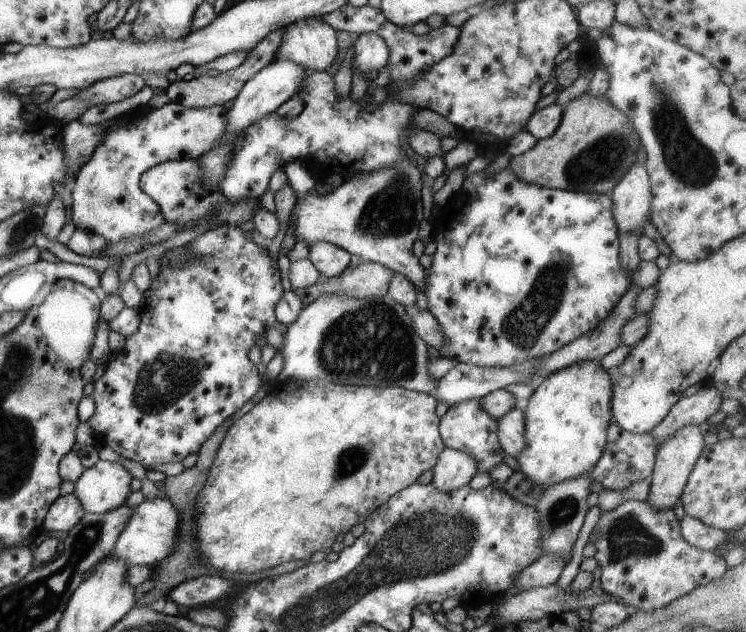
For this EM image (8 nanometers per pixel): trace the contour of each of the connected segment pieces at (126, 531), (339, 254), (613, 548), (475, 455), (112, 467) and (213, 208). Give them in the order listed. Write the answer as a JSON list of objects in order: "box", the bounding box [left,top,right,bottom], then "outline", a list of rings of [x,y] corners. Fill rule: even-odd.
[{"box":[111,498,178,568],"outline":[[[144,498],[137,506],[134,506],[133,514],[126,522],[125,528],[118,534],[111,554],[123,559],[128,566],[145,565],[156,568],[157,564],[174,551],[178,522],[178,512],[166,498]]]},{"box":[307,241,351,277],"outline":[[[323,241],[308,248],[307,259],[323,277],[336,277],[341,274],[348,267],[349,258],[351,255],[345,250]]]},{"box":[593,501,727,611],"outline":[[[645,501],[621,502],[616,508],[599,515],[593,529],[597,530],[597,538],[593,542],[593,557],[600,568],[600,588],[619,602],[623,602],[630,610],[650,611],[661,608],[699,585],[707,584],[713,578],[721,576],[727,568],[723,558],[711,551],[690,545],[681,536],[680,521],[675,518],[672,508],[656,511]]]},{"box":[438,399,504,472],"outline":[[[479,399],[466,400],[448,406],[438,419],[438,433],[445,449],[455,449],[476,460],[476,472],[489,472],[496,464],[503,463],[504,451],[496,435],[496,419],[489,416],[480,405]]]},{"box":[74,459,131,514],"outline":[[[99,459],[74,482],[74,495],[85,513],[101,514],[125,504],[131,478],[120,463]]]},{"box":[138,158,226,227],"outline":[[[197,158],[161,161],[140,174],[138,185],[160,208],[164,222],[189,227],[217,212],[226,200],[219,187],[202,183],[201,172]]]}]

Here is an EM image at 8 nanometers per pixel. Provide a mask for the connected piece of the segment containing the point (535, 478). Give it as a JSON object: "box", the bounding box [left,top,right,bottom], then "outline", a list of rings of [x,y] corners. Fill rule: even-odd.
{"box":[515,360,612,486],"outline":[[[588,360],[579,361],[578,363],[568,364],[559,370],[549,373],[543,380],[533,385],[534,391],[530,394],[527,406],[525,406],[524,412],[524,449],[515,457],[516,468],[515,470],[521,471],[525,478],[529,478],[531,482],[535,484],[549,486],[565,480],[571,477],[582,475],[583,472],[591,470],[592,466],[597,462],[597,459],[601,456],[606,443],[606,430],[611,423],[611,411],[610,400],[612,395],[612,382],[610,375],[607,371],[598,363],[599,361]]]}

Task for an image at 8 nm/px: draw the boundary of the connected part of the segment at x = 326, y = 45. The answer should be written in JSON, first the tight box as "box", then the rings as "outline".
{"box":[274,17,337,72],"outline":[[[307,17],[293,21],[282,27],[282,41],[274,54],[274,59],[289,59],[299,63],[309,72],[324,71],[337,56],[335,30],[325,24],[321,17]]]}

